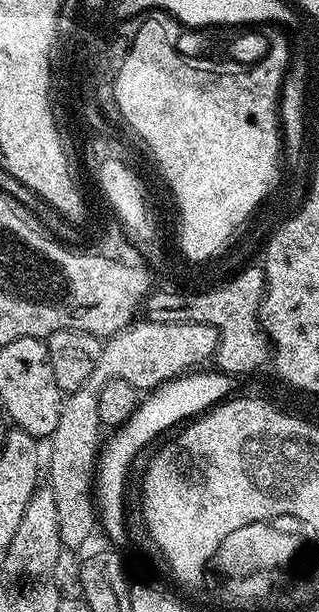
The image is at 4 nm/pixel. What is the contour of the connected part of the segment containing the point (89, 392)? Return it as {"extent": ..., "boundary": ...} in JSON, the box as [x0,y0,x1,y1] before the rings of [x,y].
{"extent":[50,319,219,548],"boundary":[[[142,319],[129,324],[123,330],[109,336],[104,343],[103,351],[99,355],[98,363],[94,372],[86,381],[82,389],[71,392],[61,404],[58,427],[50,437],[52,451],[50,453],[50,480],[52,492],[55,499],[60,501],[60,536],[61,542],[68,548],[80,546],[96,529],[98,513],[95,509],[94,484],[96,460],[99,456],[99,449],[102,445],[102,428],[98,417],[98,395],[101,389],[110,380],[129,381],[130,385],[139,391],[152,391],[164,382],[189,372],[192,368],[203,366],[204,361],[208,362],[215,356],[219,335],[216,327],[208,323],[198,322],[154,322],[149,319]]]}

